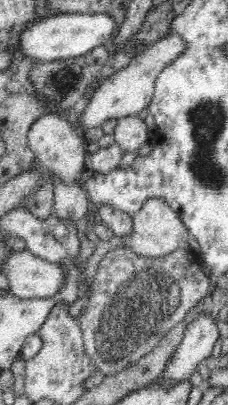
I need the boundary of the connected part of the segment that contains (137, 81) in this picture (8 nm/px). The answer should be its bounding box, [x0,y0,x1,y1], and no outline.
[77,34,184,129]

